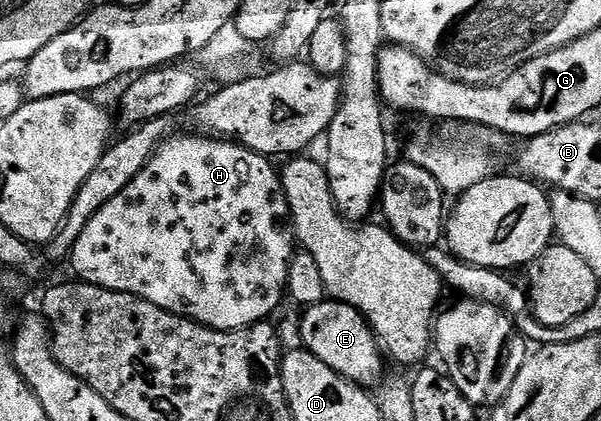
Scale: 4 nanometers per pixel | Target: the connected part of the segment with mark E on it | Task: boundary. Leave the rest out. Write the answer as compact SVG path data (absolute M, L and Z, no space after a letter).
M327 298L305 309L301 314L302 325L299 326L298 332L302 335L301 347L305 351L320 358L324 366L336 370L336 374L360 388L370 390L383 383L384 352L379 345L378 337L370 329L370 323L361 312L357 312L344 302Z

